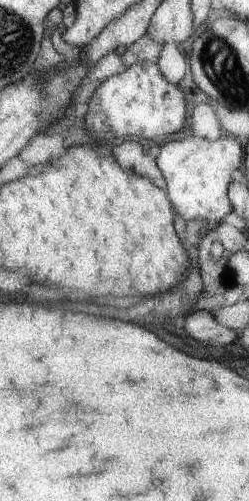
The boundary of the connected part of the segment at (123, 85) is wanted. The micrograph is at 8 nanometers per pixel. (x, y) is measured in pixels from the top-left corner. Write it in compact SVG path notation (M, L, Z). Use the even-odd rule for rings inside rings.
M136 62L122 73L108 77L86 99L83 127L90 137L105 138L133 135L148 139L164 135L165 139L184 127L186 103L177 84L168 83L156 64Z

